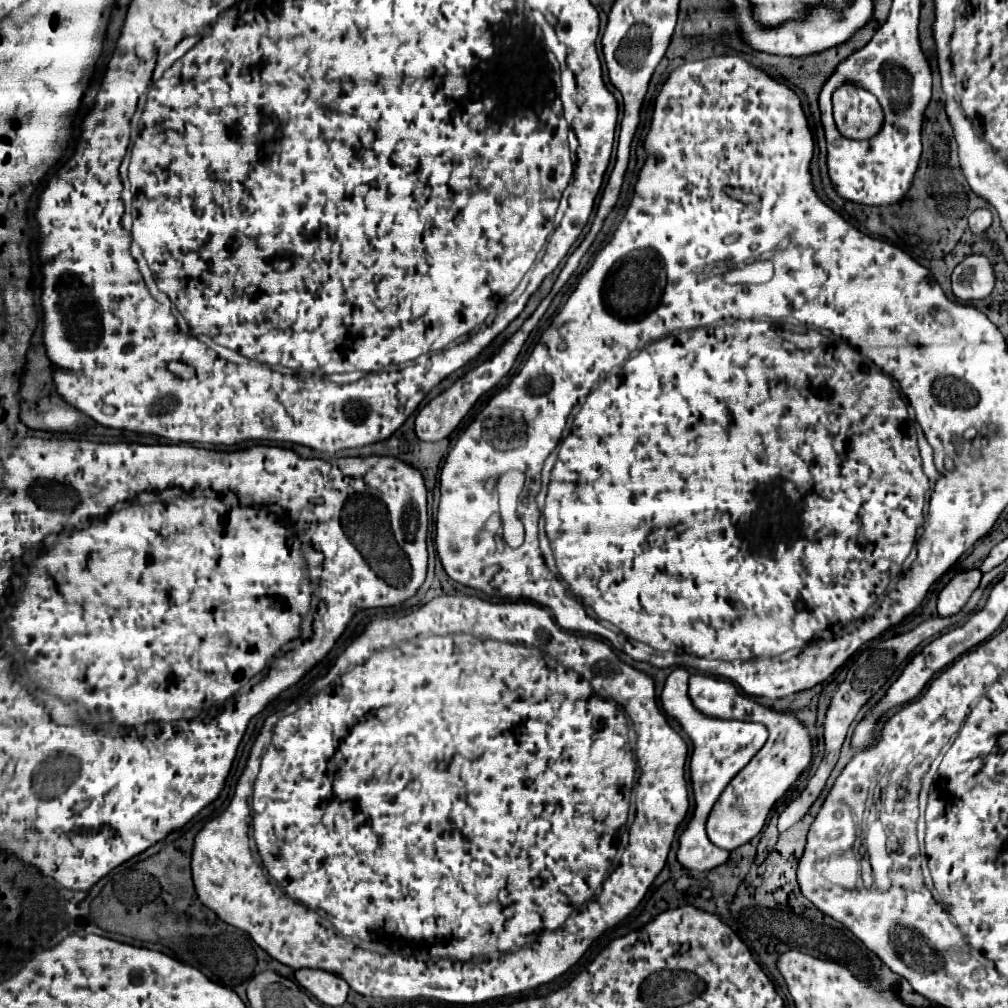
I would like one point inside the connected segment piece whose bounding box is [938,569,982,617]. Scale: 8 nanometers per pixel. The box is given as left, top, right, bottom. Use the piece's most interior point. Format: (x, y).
(954, 596)

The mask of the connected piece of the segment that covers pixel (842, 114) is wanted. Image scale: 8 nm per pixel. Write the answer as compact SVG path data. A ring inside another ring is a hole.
M844 83L832 93L834 121L838 131L848 139L868 139L880 131L884 121L878 99L852 83Z

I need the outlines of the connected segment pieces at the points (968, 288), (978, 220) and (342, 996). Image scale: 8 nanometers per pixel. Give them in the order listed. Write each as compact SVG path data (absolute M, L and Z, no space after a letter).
M968 255L952 271L952 291L962 301L984 299L996 285L996 273L986 255Z
M976 209L968 219L970 219L970 231L974 235L982 235L992 223L992 213L988 209Z
M300 969L294 973L296 981L310 991L320 1003L328 1005L328 1007L338 1007L346 1001L348 997L348 983L342 977L336 977L332 973L324 973L324 971L310 971L310 969Z

